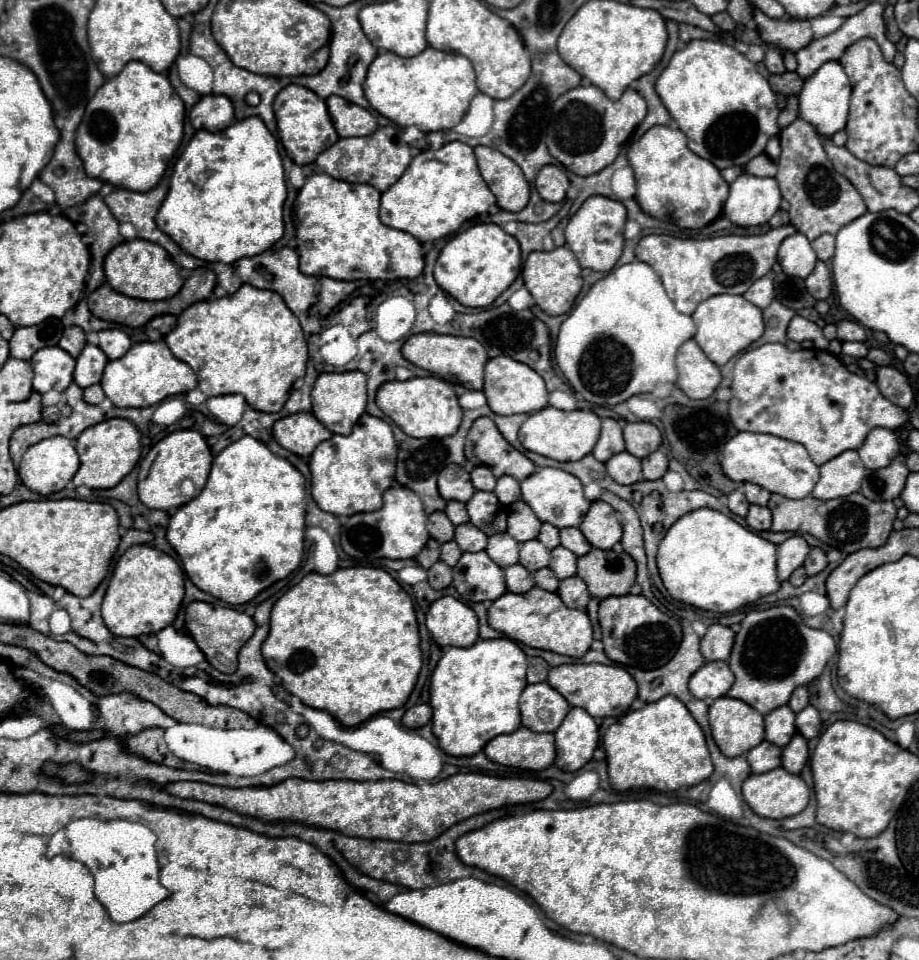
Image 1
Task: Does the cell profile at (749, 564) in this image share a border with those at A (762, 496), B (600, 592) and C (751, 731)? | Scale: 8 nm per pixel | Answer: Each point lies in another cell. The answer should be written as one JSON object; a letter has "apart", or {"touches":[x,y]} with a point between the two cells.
{"A":"apart","B":"apart","C":"apart"}

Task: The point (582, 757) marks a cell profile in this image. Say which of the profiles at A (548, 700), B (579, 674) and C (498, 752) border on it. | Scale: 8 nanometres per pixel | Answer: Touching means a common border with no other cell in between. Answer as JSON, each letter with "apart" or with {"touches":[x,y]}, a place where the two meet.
{"A":{"touches":[562,720]},"B":{"touches":[586,711]},"C":{"touches":[554,747]}}

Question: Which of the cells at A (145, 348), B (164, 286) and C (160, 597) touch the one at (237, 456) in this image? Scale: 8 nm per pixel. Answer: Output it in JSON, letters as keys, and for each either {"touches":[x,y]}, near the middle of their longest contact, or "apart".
{"A":"apart","B":"apart","C":{"touches":[181,567]}}

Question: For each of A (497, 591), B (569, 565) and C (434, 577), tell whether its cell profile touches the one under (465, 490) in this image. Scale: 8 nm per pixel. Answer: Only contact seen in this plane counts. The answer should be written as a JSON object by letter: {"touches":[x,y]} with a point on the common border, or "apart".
{"A":"apart","B":"apart","C":"apart"}

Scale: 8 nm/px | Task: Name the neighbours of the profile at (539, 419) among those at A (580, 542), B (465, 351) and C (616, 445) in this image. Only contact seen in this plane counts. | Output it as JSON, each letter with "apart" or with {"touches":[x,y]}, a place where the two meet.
{"A":"apart","B":"apart","C":{"touches":[598,436]}}

